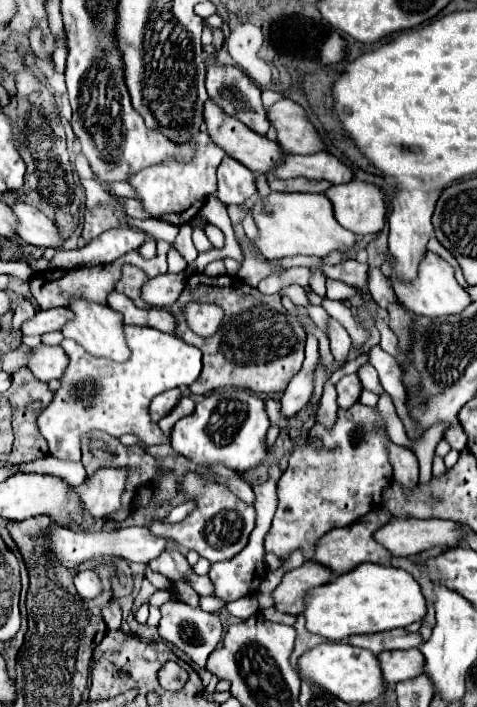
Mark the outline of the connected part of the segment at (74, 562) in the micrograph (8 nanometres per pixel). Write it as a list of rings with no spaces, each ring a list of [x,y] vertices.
[[[131,526],[131,528],[103,528],[103,530],[69,530],[69,528],[53,528],[47,534],[47,542],[51,552],[63,562],[67,568],[75,568],[85,560],[101,560],[101,558],[123,558],[129,562],[143,562],[149,564],[157,558],[165,548],[167,540],[151,534],[145,526]]]

